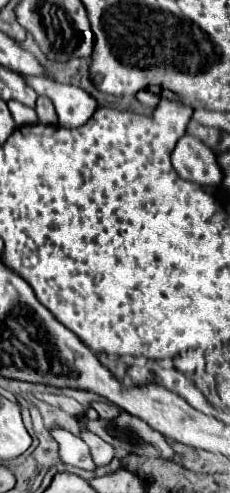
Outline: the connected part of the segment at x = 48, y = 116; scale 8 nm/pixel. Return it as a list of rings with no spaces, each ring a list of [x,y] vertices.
[[[41,96],[39,100],[37,100],[37,114],[39,114],[39,120],[41,122],[49,122],[49,124],[57,124],[57,112],[55,112],[55,106],[53,106],[53,102],[49,100],[49,98],[45,98],[45,96]]]

